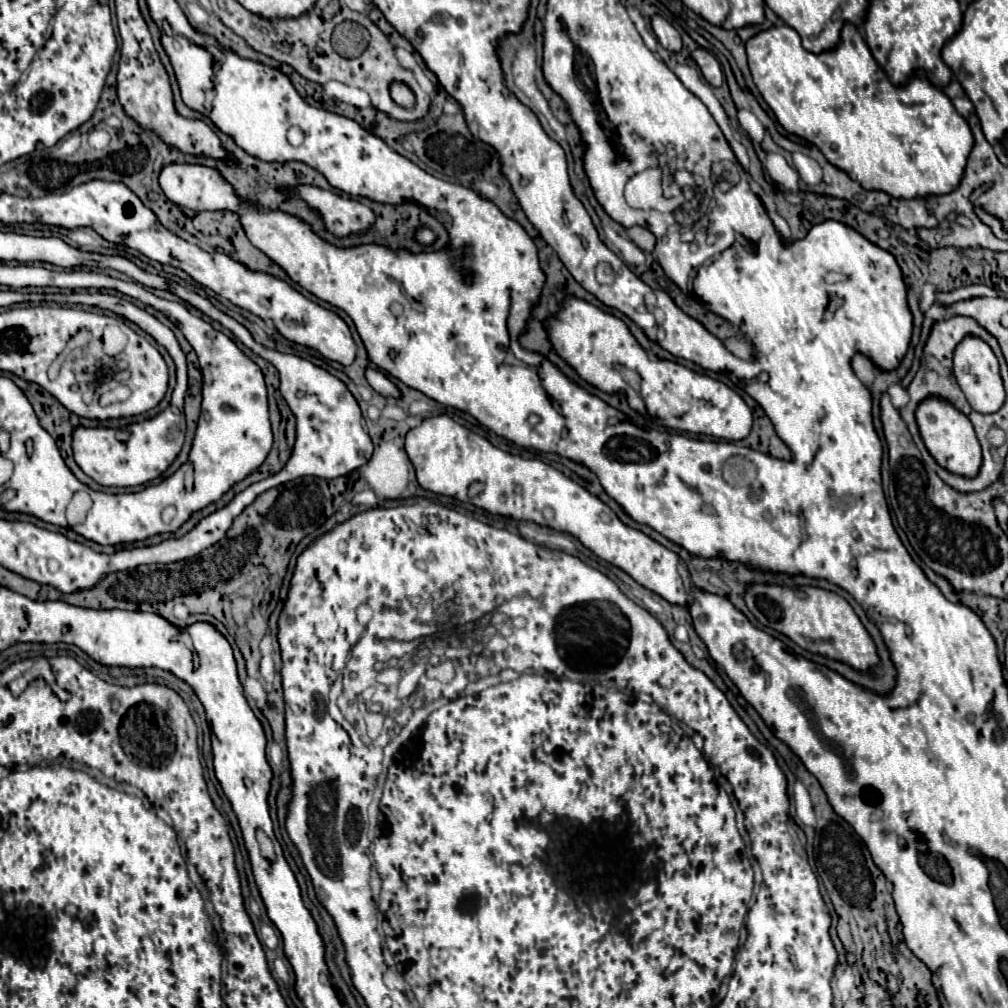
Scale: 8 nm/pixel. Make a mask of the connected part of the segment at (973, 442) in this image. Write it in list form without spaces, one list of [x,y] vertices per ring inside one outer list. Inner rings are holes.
[[[930,397],[924,399],[916,409],[916,421],[920,427],[920,435],[924,439],[926,449],[936,459],[940,467],[946,471],[952,471],[956,475],[976,475],[980,471],[982,455],[980,455],[980,443],[976,439],[976,433],[972,431],[972,423],[966,415],[956,411],[948,401]]]

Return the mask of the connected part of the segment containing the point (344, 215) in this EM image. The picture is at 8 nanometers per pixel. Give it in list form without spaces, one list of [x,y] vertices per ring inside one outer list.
[[[300,185],[296,195],[304,199],[312,209],[320,211],[326,229],[336,237],[362,233],[374,223],[372,209],[356,199],[342,199],[314,185]]]

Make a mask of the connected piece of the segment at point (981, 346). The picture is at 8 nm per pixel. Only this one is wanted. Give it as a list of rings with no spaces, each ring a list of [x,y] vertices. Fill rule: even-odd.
[[[966,337],[958,347],[956,347],[956,353],[954,353],[954,375],[956,375],[956,381],[960,385],[960,389],[964,391],[970,407],[974,411],[980,411],[980,413],[996,413],[1006,395],[1004,395],[1004,387],[1002,387],[1002,379],[1000,379],[1000,369],[998,369],[998,361],[992,353],[992,349],[978,337]]]

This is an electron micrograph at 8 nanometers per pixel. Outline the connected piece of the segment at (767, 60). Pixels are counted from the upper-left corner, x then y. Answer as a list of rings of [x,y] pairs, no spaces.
[[[846,23],[840,43],[832,51],[820,55],[808,53],[798,33],[788,25],[758,33],[746,43],[746,51],[754,83],[774,111],[778,123],[788,133],[814,143],[834,167],[864,185],[864,189],[884,191],[896,199],[912,199],[944,195],[960,185],[968,155],[974,147],[966,119],[958,115],[952,101],[940,89],[932,87],[922,73],[912,77],[904,87],[892,85],[868,51],[858,27]]]

